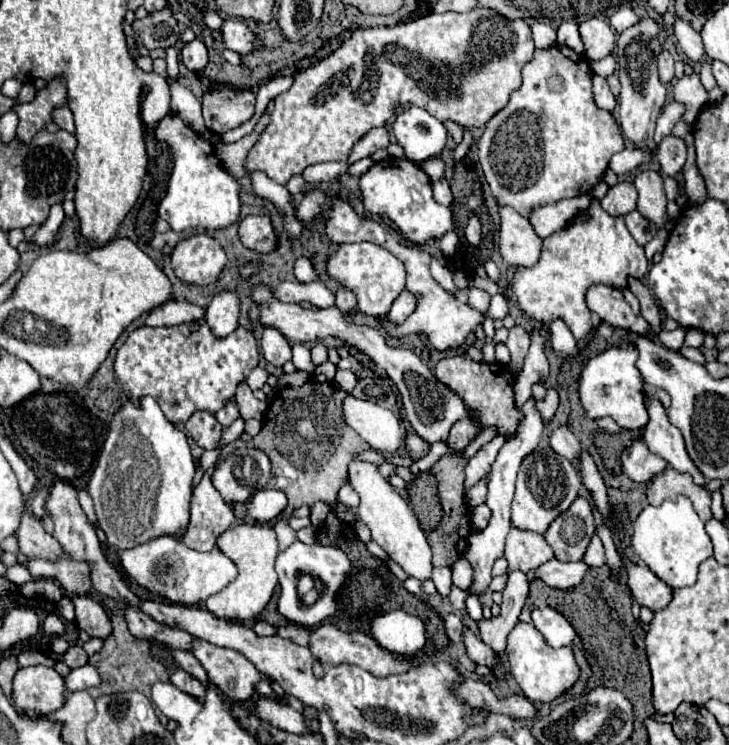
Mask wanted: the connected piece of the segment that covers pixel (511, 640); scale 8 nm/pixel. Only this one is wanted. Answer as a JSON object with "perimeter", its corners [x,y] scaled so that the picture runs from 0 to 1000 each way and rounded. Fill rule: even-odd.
{"perimeter":[[[712,835],[695,856],[695,872],[693,875],[698,883],[701,905],[726,940],[756,942],[764,934],[770,934],[772,929],[778,929],[794,910],[794,894],[786,883],[786,872],[781,867],[772,867],[772,870],[750,867],[742,848],[731,838]]]}

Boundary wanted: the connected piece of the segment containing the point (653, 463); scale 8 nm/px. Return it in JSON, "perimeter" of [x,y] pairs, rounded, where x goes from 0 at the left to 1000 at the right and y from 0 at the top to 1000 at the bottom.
{"perimeter":[[[871,591],[863,601],[857,601],[852,620],[855,634],[871,647],[890,647],[893,642],[898,642],[898,636],[904,636],[915,626],[909,615],[890,607],[882,591]]]}

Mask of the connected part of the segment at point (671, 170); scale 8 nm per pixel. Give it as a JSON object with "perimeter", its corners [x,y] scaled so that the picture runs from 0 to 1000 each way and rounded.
{"perimeter":[[[918,180],[907,188],[904,201],[901,201],[901,215],[907,220],[909,234],[929,239],[929,234],[934,231],[934,226],[940,220],[940,212],[942,212],[942,199],[934,185]]]}

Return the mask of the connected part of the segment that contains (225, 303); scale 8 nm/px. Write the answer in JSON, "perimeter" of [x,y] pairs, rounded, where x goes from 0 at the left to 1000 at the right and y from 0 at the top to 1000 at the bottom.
{"perimeter":[[[303,392],[292,400],[284,413],[284,438],[289,438],[289,448],[298,454],[309,454],[325,440],[328,427],[328,400],[317,392]]]}

